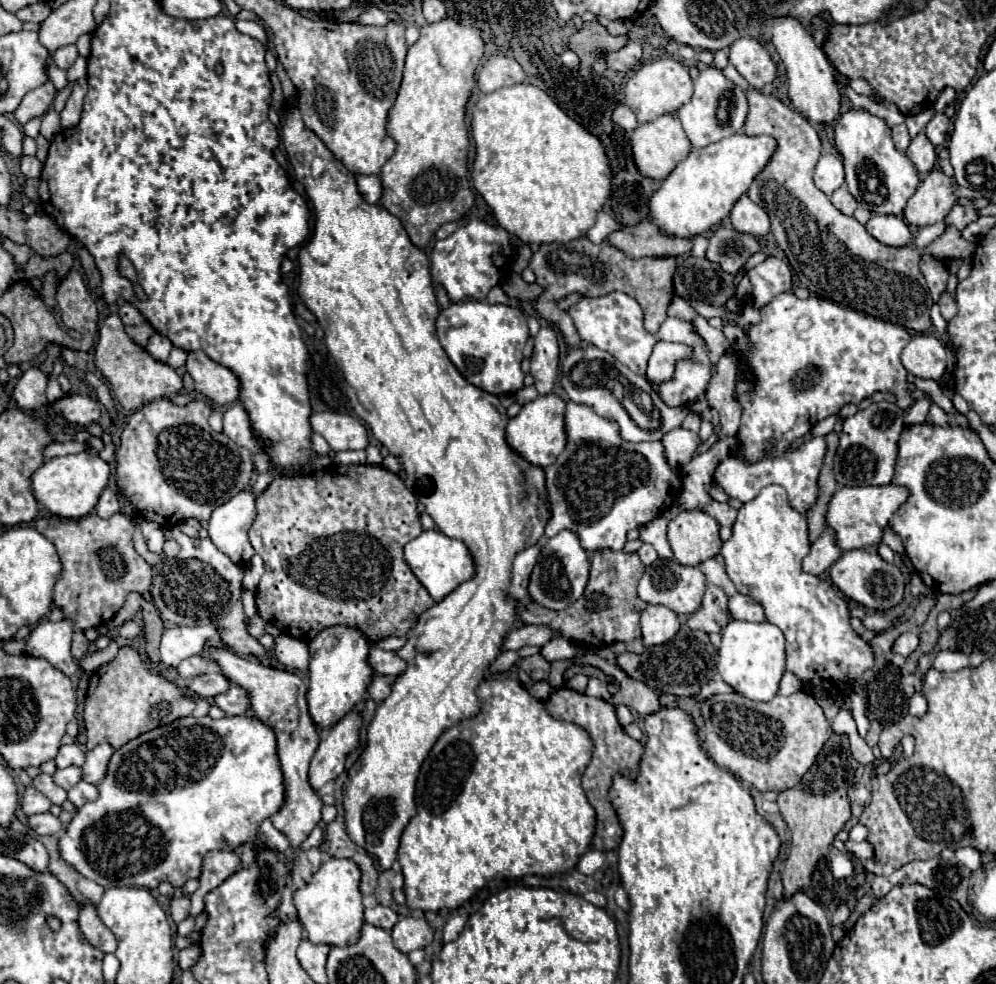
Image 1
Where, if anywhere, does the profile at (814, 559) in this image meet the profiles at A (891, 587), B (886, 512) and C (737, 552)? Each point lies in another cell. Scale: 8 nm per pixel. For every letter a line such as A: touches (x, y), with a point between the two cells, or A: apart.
A: touches (835, 561)
B: touches (835, 537)
C: touches (804, 569)

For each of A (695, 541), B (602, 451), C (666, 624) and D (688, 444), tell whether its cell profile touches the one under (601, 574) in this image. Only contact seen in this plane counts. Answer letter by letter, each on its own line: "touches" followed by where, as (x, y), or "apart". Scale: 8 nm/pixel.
A: apart
B: touches (606, 548)
C: touches (639, 621)
D: apart

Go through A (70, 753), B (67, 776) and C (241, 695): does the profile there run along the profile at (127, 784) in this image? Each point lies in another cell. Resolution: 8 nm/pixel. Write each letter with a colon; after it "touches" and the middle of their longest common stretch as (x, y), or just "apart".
A: apart
B: apart
C: touches (237, 715)

